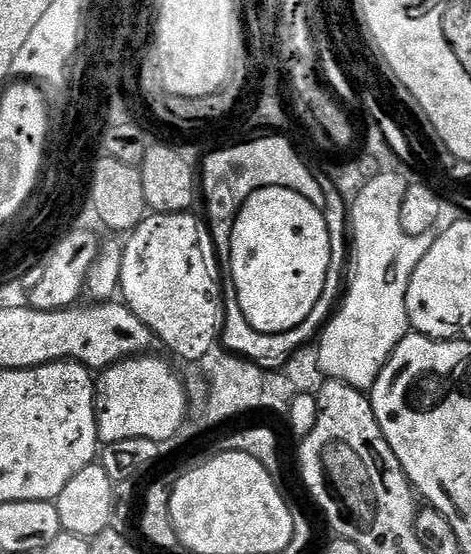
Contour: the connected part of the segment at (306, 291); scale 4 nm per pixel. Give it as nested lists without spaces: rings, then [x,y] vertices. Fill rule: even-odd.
[[[260,188],[243,202],[231,230],[231,284],[237,290],[241,313],[254,333],[275,336],[299,326],[299,322],[315,310],[330,266],[331,238],[324,211],[314,201],[303,198],[303,194],[295,194],[295,190]]]

